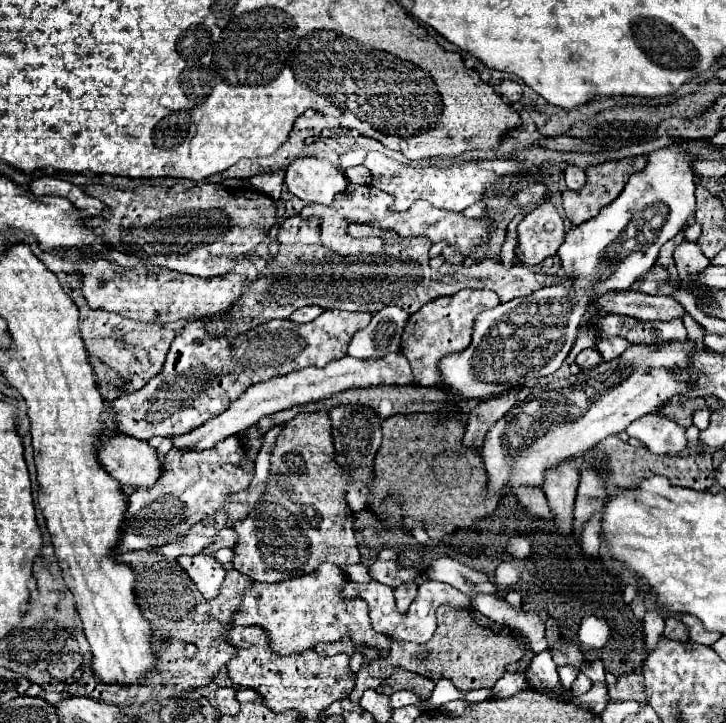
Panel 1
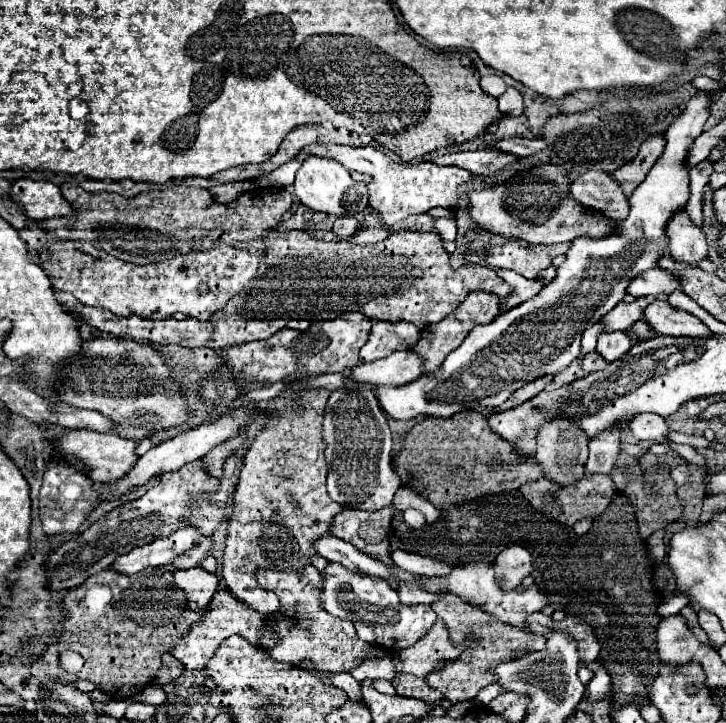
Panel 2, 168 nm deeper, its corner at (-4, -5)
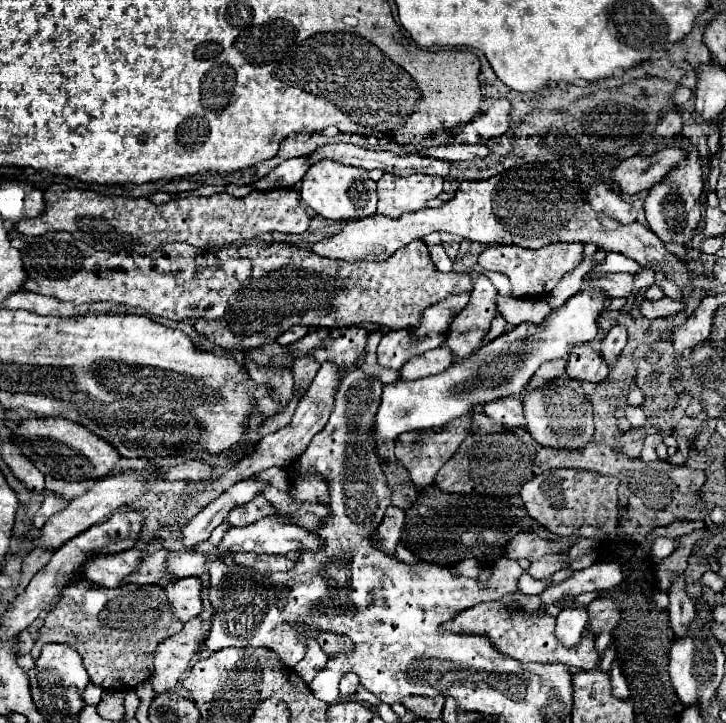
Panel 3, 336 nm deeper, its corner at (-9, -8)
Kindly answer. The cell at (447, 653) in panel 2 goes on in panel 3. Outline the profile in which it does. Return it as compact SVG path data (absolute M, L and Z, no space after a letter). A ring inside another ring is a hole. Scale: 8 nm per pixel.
M483 602L479 606L463 610L459 616L455 616L451 622L443 624L441 630L451 630L455 634L487 634L491 644L501 652L507 654L519 662L563 662L581 670L591 670L599 664L599 656L595 652L595 638L591 638L589 632L583 632L583 640L575 648L563 648L555 634L555 618L553 616L529 616L523 612L511 612L513 608L521 606L505 606L503 602Z

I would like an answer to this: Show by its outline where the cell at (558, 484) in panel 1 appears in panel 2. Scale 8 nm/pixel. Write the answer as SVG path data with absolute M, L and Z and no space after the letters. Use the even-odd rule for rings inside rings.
M558 417L548 423L544 423L538 429L536 435L536 461L546 471L546 477L560 483L560 485L574 485L578 479L582 479L584 465L588 459L588 435L576 425L570 417Z

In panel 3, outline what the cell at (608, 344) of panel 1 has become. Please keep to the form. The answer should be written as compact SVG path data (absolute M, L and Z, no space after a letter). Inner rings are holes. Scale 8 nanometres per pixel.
M615 324L607 332L607 336L601 340L601 356L605 358L607 364L615 362L623 354L623 350L627 346L627 340L629 340L627 338L627 330L621 324Z

